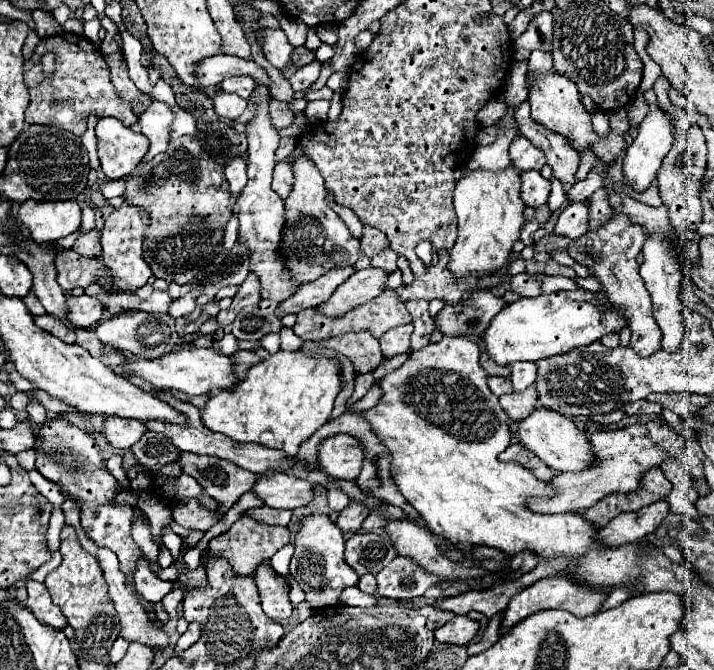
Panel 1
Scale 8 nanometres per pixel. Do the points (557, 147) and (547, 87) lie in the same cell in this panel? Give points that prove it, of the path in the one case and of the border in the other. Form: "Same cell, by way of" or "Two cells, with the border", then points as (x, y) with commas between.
Two cells, with the border (528, 101), (531, 118), (537, 124), (544, 127), (544, 129), (563, 137), (580, 154)

